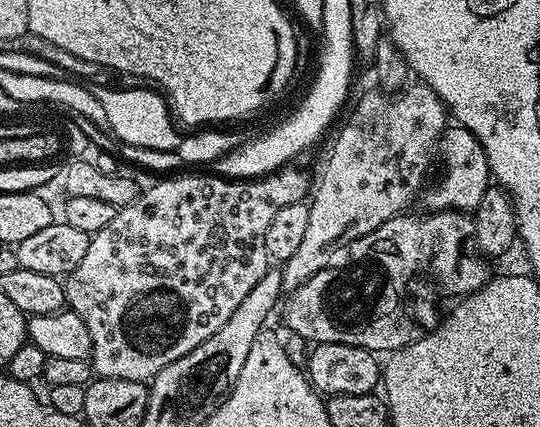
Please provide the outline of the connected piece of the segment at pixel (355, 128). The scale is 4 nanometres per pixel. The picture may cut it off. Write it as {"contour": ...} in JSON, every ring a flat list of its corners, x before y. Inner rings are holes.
{"contour":[[411,82,406,86,400,87,396,96,386,96,383,92,367,92,363,96,363,100,359,100,355,104,355,109,351,112,351,117,343,124,343,129,335,136,335,141,331,144,331,153,327,156,327,161,323,164,323,173,320,174,319,180,317,176,317,183,313,188,313,195,310,197,309,203,311,209,309,210,309,231,307,231,301,242,301,247,297,249,297,254,293,254,293,258,282,261,281,271,283,274,283,287,287,290,294,290,302,286,303,283,309,281,313,275,317,275,322,270,328,267,327,255,330,254,334,248,341,249,344,246,348,246,355,239,361,238,363,235,369,234,377,227,381,226,385,222,396,219,407,208,407,203,411,199,420,195,421,189,424,187,423,179,427,176,427,167,431,164,431,155,436,155,439,147,440,140,443,139,443,133,447,131,449,127,449,109,446,104,441,102,441,98,425,83]]}

